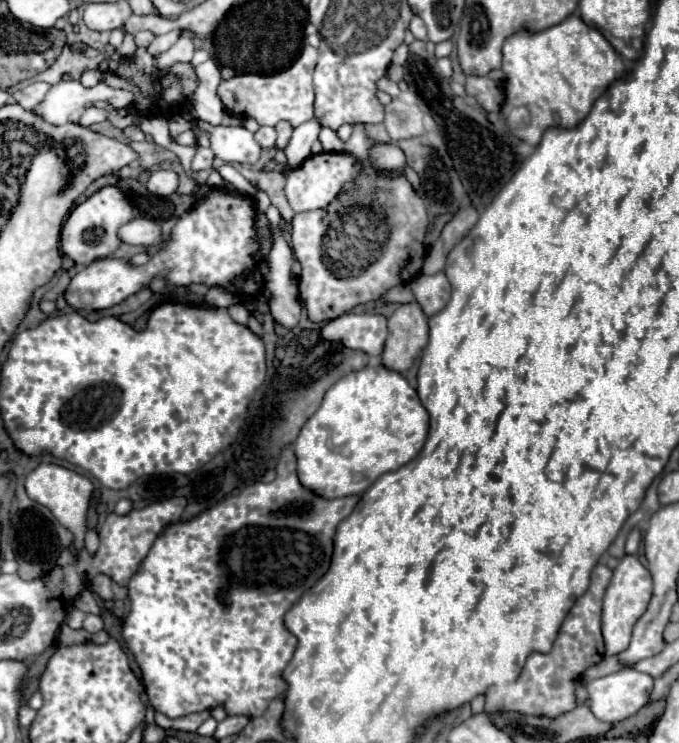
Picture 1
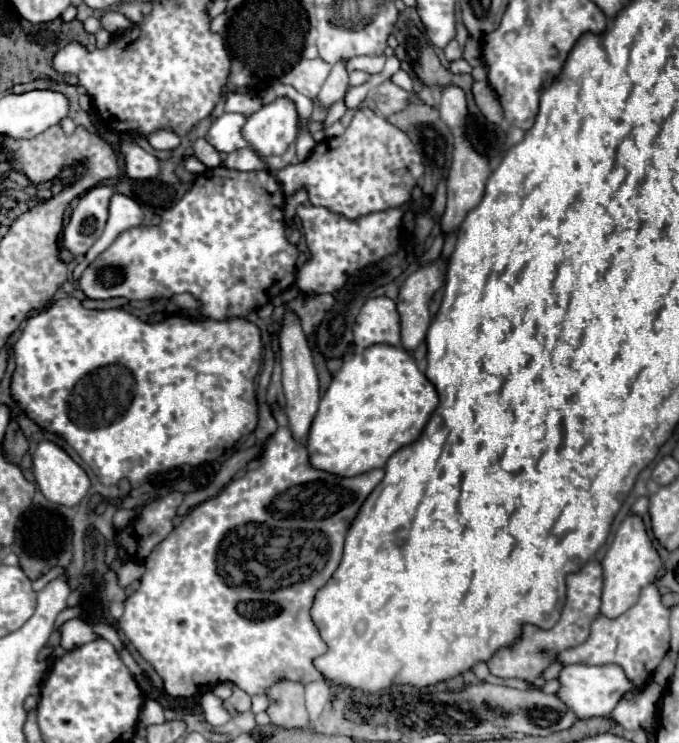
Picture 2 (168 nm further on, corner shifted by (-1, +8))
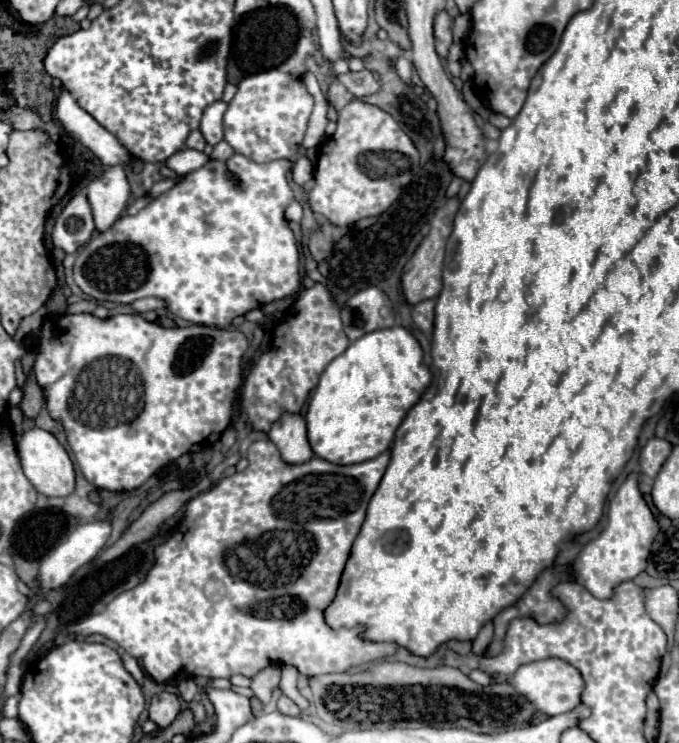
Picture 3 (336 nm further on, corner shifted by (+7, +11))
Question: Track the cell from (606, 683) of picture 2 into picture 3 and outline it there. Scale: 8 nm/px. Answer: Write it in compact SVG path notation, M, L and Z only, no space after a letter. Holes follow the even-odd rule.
M546 658L546 660L522 664L522 668L518 668L512 674L510 684L514 686L514 690L520 696L530 700L530 704L534 704L536 710L546 716L564 714L564 712L574 710L580 704L580 692L584 688L584 680L582 680L580 672L574 666L570 666L568 662L558 660L558 658Z

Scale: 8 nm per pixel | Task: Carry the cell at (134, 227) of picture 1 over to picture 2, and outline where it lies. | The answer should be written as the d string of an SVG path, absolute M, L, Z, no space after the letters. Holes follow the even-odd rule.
M114 193L112 201L110 201L110 217L108 217L108 223L106 223L106 229L102 233L102 237L90 247L90 251L84 255L84 261L76 265L72 277L78 279L82 275L82 271L106 249L110 247L110 243L126 229L130 227L138 227L144 223L144 206L126 195L120 195L120 193Z

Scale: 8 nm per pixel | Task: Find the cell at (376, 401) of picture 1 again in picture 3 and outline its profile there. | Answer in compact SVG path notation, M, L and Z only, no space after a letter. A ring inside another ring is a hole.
M404 326L368 332L336 356L320 376L308 402L306 426L314 454L332 464L358 464L386 452L406 412L430 386L432 372L424 366L418 340Z

